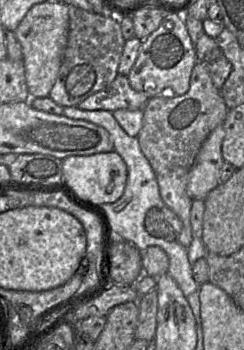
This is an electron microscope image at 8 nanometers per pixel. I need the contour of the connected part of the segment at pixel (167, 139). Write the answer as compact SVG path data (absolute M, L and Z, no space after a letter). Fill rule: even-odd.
M199 61L192 70L187 93L173 97L159 95L151 98L143 110L142 128L137 136L140 149L156 175L164 205L173 210L182 221L177 242L186 249L193 239L190 224L192 199L186 191L188 173L203 142L223 123L228 110L208 70Z

